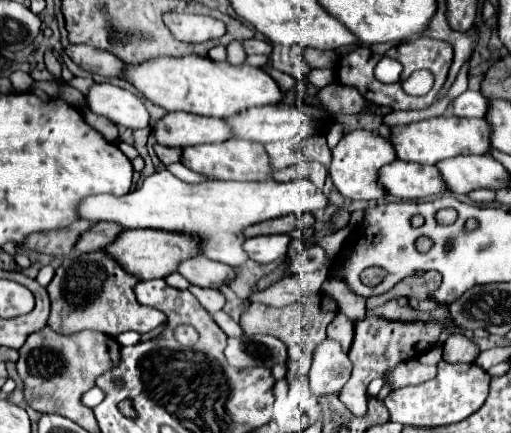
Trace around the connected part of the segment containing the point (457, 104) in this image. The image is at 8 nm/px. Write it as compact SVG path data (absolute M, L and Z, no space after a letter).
M464 91L452 101L452 109L458 117L486 117L490 101L478 91Z

